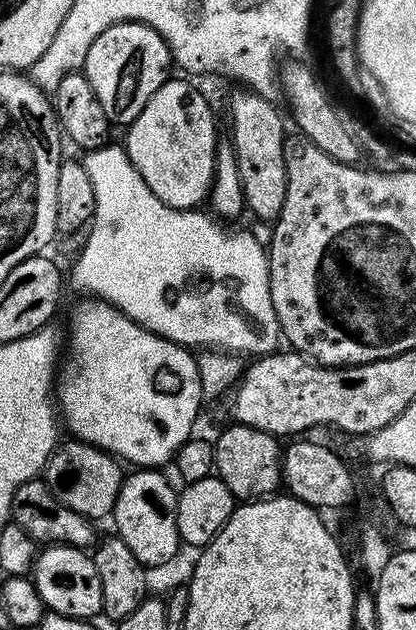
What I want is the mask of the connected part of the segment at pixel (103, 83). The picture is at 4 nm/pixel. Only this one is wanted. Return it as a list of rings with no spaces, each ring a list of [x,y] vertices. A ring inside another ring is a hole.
[[[125,21],[108,27],[108,31],[88,47],[84,66],[88,83],[92,91],[96,91],[96,99],[100,99],[100,107],[104,107],[104,115],[108,115],[115,126],[121,127],[136,120],[148,99],[152,99],[171,76],[170,69],[172,58],[165,37],[139,21]]]

